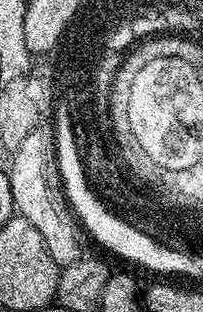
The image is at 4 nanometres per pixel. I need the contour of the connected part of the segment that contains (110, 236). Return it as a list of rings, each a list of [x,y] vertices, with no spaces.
[[[64,102],[58,103],[53,110],[53,127],[55,129],[55,149],[57,150],[57,162],[59,163],[59,173],[63,179],[63,190],[67,193],[67,200],[71,203],[76,217],[84,229],[95,235],[95,240],[99,244],[104,244],[111,252],[116,252],[123,260],[132,260],[140,269],[151,264],[147,269],[148,273],[159,274],[168,272],[174,274],[175,271],[186,267],[187,260],[183,256],[169,256],[168,252],[163,252],[163,244],[158,239],[147,236],[141,230],[135,228],[131,222],[123,221],[119,216],[107,216],[103,220],[104,201],[91,193],[91,188],[87,185],[88,169],[84,165],[84,158],[81,149],[74,138],[73,126],[70,122],[68,105]]]

